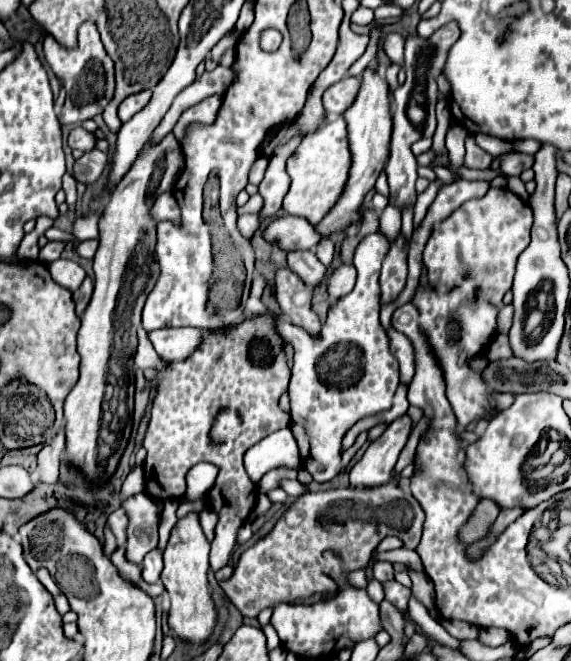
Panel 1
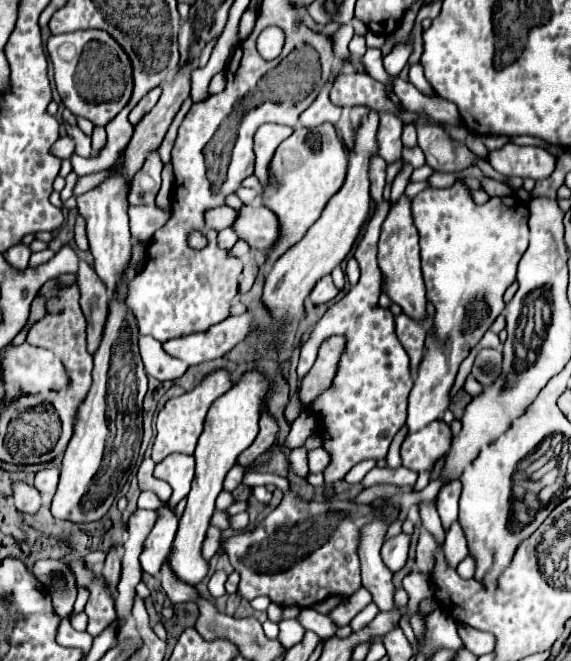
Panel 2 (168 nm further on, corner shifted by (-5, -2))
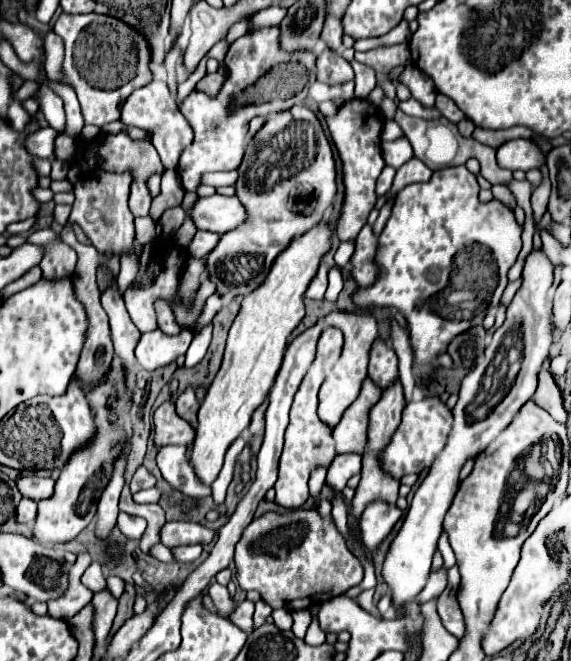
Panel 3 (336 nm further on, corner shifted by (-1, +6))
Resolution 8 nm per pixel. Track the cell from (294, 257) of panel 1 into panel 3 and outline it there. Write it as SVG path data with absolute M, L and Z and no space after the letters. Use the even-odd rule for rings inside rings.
M321 265L319 271L317 271L317 275L311 279L305 297L309 297L309 299L317 299L317 301L319 301L319 299L323 299L325 289L327 289L327 267Z

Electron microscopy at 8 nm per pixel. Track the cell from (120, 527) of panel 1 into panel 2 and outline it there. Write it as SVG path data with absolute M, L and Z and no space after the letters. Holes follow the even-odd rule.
M111 547L107 559L105 559L105 567L101 571L105 583L109 585L111 591L115 591L117 581L119 581L119 573L121 573L121 559L119 559L119 547Z

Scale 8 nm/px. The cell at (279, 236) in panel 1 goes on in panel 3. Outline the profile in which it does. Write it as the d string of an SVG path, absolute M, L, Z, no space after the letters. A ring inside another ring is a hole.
M225 195L197 197L197 201L191 207L191 219L195 227L219 235L241 225L245 217L247 213L237 197L225 197Z

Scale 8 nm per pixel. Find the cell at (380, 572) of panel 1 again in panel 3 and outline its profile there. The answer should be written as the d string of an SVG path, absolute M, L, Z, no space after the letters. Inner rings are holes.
M375 501L375 503L367 505L359 519L363 545L369 551L377 551L377 545L389 535L389 531L401 519L401 515L403 515L403 511L395 503Z

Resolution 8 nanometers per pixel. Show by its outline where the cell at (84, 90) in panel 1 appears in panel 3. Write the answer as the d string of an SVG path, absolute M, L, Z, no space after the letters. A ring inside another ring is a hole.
M61 13L53 25L53 31L65 43L63 73L79 97L85 125L95 125L101 129L107 123L119 121L119 111L125 99L153 79L149 69L151 49L147 39L143 39L143 35L139 35L133 27L127 27L127 23L111 15L97 13Z

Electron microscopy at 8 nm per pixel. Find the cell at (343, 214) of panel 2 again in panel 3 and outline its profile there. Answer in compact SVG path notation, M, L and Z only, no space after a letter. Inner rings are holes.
M317 225L305 235L293 239L293 243L273 263L263 285L243 299L243 307L229 329L223 365L199 407L199 429L191 463L203 485L211 485L217 479L225 451L249 427L253 411L267 399L281 367L287 339L305 315L303 295L311 277L315 277L323 255L329 251L331 235L331 227Z

